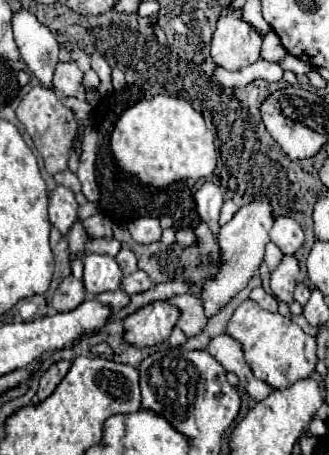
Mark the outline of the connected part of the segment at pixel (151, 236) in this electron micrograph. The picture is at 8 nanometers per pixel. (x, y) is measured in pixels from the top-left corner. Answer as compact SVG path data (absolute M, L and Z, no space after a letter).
M139 217L129 223L129 233L137 243L153 243L161 239L161 227L159 219L155 217Z

